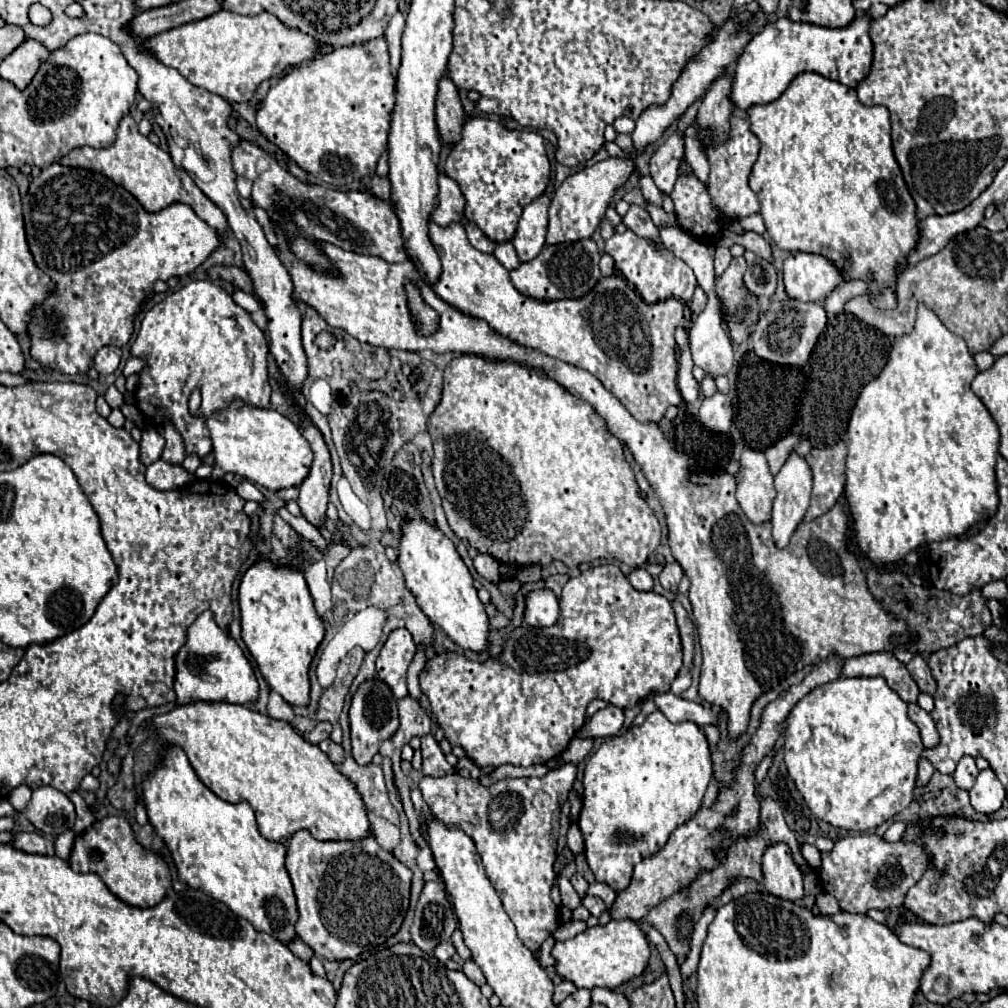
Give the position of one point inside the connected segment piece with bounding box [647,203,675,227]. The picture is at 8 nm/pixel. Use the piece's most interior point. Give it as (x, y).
(659, 217)

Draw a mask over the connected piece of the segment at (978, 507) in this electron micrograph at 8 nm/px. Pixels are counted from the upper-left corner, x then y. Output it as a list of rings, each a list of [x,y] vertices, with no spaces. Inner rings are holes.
[[[919,305],[917,311],[917,321],[915,329],[909,335],[899,337],[893,343],[893,351],[889,353],[889,363],[883,367],[881,375],[873,381],[869,381],[863,391],[859,393],[859,399],[855,403],[855,409],[849,419],[847,427],[847,471],[845,471],[845,497],[849,503],[849,513],[851,513],[851,527],[853,527],[853,545],[855,549],[867,557],[875,565],[895,565],[905,559],[909,551],[915,551],[921,545],[933,543],[933,541],[945,541],[949,537],[961,537],[971,525],[993,517],[999,507],[999,495],[997,495],[997,479],[995,479],[995,461],[999,453],[999,429],[981,403],[981,399],[971,391],[971,381],[977,375],[977,367],[973,357],[969,355],[965,341],[957,339],[939,319],[929,311],[925,305]]]

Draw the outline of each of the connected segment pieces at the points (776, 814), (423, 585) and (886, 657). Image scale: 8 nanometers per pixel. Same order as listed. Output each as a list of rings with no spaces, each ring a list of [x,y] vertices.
[[[761,799],[761,819],[763,819],[763,823],[765,823],[769,841],[771,841],[771,843],[785,843],[785,845],[791,849],[793,861],[797,863],[797,867],[801,869],[801,873],[813,871],[813,869],[809,867],[809,863],[803,859],[801,849],[799,849],[799,843],[797,843],[797,837],[793,835],[793,831],[789,831],[787,823],[785,823],[785,819],[783,819],[781,807],[779,807],[773,799]]]
[[[403,519],[397,549],[397,565],[405,575],[405,585],[413,593],[421,611],[439,625],[457,645],[471,651],[483,651],[487,643],[489,619],[473,587],[473,577],[445,533],[423,519]]]
[[[871,653],[845,659],[841,673],[843,677],[883,677],[887,685],[907,703],[915,703],[919,695],[907,667],[891,653]]]

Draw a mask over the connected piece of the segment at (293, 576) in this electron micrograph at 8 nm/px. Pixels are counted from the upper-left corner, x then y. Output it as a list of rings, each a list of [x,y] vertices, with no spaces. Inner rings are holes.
[[[257,559],[241,579],[239,609],[243,641],[257,661],[269,687],[291,705],[307,705],[307,673],[311,659],[325,635],[325,627],[319,613],[315,611],[315,603],[303,573],[293,565],[277,567],[269,559]]]

